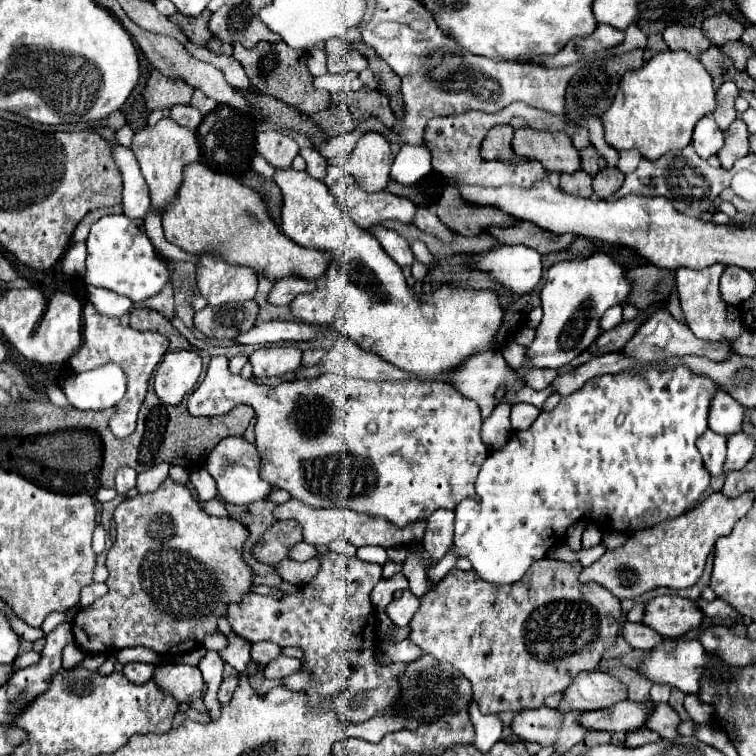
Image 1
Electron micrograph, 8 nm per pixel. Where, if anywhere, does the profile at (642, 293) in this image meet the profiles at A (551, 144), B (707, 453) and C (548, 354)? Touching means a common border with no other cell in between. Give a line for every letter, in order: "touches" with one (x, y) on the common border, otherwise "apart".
A: apart
B: apart
C: touches (628, 287)

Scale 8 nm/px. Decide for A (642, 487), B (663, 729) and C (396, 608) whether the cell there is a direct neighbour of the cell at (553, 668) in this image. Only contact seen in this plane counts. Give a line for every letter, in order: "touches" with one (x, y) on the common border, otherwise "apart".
A: touches (506, 584)
B: apart
C: touches (415, 612)

